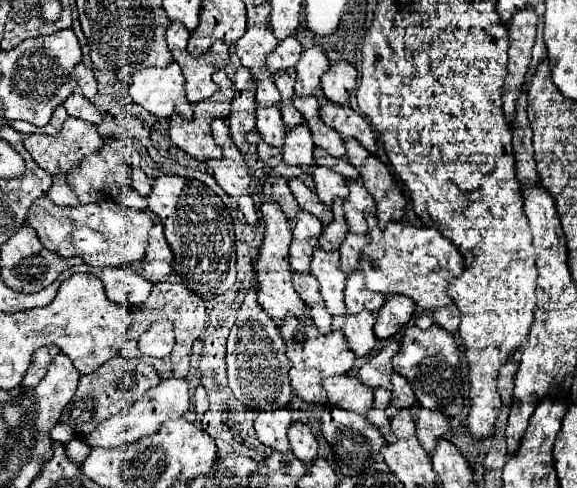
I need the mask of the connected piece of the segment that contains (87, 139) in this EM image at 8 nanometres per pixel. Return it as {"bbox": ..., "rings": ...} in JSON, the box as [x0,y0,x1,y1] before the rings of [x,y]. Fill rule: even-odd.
{"bbox":[25,118,103,172],"rings":[[[67,118],[63,128],[53,136],[43,136],[43,134],[25,136],[27,152],[33,156],[37,166],[41,166],[45,172],[69,172],[79,166],[83,156],[97,152],[101,148],[101,144],[103,144],[103,138],[97,134],[95,124],[77,120],[77,118]]]}

